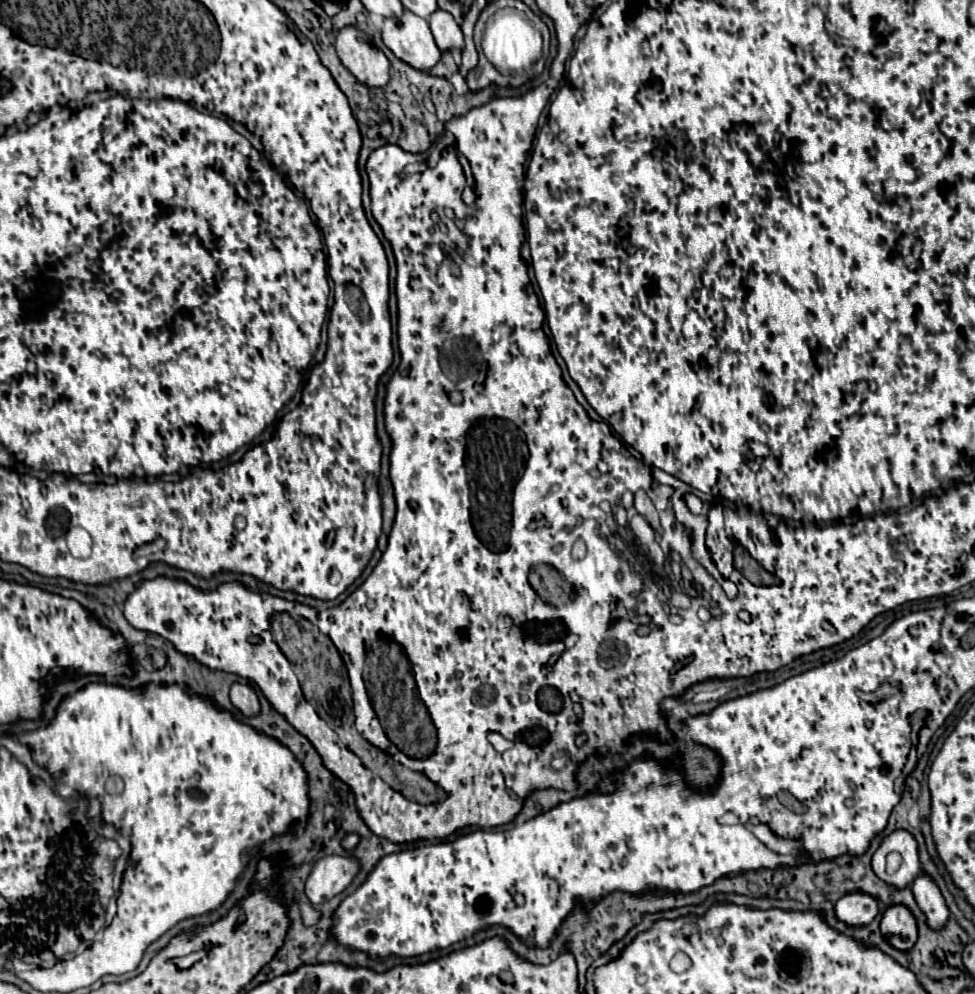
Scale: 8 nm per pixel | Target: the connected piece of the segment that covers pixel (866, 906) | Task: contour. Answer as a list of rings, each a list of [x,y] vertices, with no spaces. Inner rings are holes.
[[[845,895],[835,903],[835,917],[851,927],[869,925],[879,913],[879,903],[871,895]]]

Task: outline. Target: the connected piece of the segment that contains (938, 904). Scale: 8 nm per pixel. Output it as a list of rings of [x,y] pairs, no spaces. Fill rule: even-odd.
[[[919,875],[915,879],[915,883],[911,885],[911,891],[915,895],[915,901],[919,905],[919,909],[925,913],[927,917],[927,925],[933,931],[941,931],[945,929],[947,921],[949,921],[949,909],[945,905],[945,899],[941,895],[941,891],[937,889],[937,885],[931,881],[931,877],[927,875]]]

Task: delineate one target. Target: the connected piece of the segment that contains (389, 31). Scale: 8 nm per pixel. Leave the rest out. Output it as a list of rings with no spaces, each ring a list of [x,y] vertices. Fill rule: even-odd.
[[[405,11],[401,17],[383,19],[381,35],[383,43],[413,69],[429,71],[441,59],[429,23],[411,11]]]

